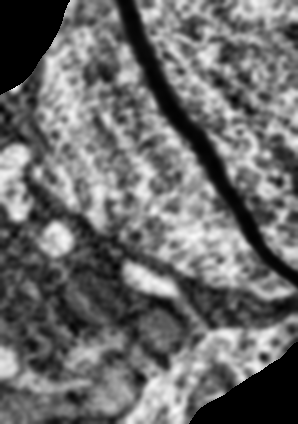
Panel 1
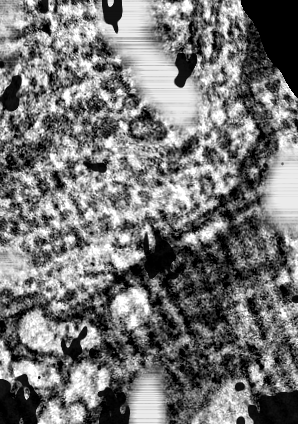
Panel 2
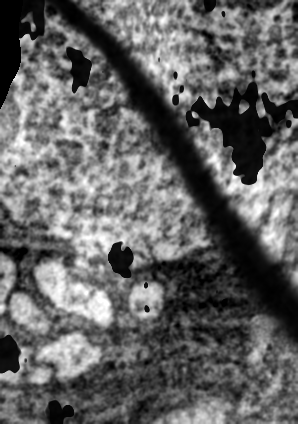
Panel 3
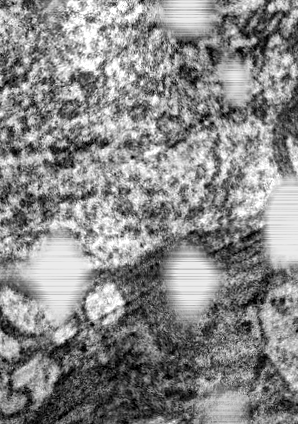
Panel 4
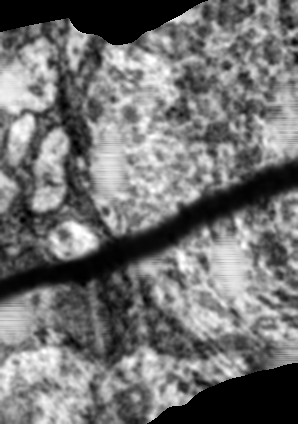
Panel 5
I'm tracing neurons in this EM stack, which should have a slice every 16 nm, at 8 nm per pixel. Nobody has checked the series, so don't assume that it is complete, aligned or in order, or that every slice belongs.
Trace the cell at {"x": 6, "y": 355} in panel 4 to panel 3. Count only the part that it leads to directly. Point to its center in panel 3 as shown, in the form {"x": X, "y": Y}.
{"x": 24, "y": 311}

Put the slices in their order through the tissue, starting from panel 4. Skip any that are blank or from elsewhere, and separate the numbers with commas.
4, 5, 3, 2, 1

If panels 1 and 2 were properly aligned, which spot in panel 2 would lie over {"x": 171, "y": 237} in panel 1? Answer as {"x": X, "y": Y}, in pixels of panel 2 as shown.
{"x": 174, "y": 208}

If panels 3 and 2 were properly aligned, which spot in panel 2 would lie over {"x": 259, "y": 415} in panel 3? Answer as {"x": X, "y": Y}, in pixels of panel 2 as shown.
{"x": 270, "y": 378}

